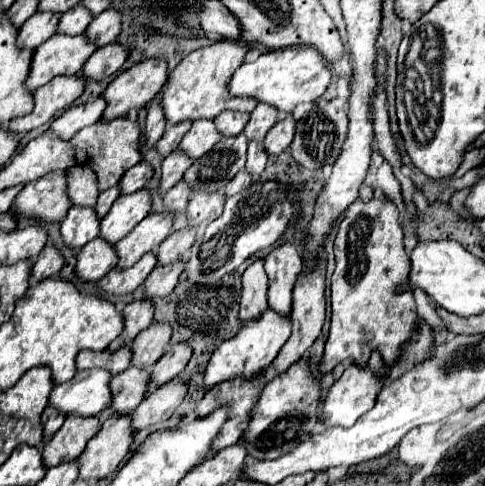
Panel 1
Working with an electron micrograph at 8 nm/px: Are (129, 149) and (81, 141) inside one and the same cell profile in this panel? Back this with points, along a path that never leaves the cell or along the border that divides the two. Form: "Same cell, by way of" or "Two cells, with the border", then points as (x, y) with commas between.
Same cell, by way of (109, 141)

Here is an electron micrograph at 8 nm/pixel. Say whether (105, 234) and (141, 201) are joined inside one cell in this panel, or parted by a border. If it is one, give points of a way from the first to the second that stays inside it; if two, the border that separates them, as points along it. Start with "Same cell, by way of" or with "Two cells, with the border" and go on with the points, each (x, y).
Same cell, by way of (109, 233), (127, 206)

